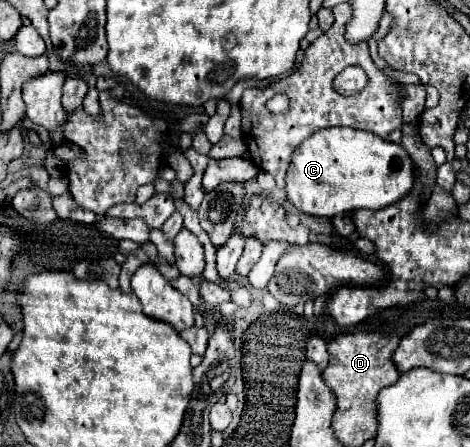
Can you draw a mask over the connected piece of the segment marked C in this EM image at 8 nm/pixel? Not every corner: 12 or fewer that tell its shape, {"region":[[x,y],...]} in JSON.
{"region":[[327,127],[291,155],[287,201],[335,217],[413,187],[401,145]]}

